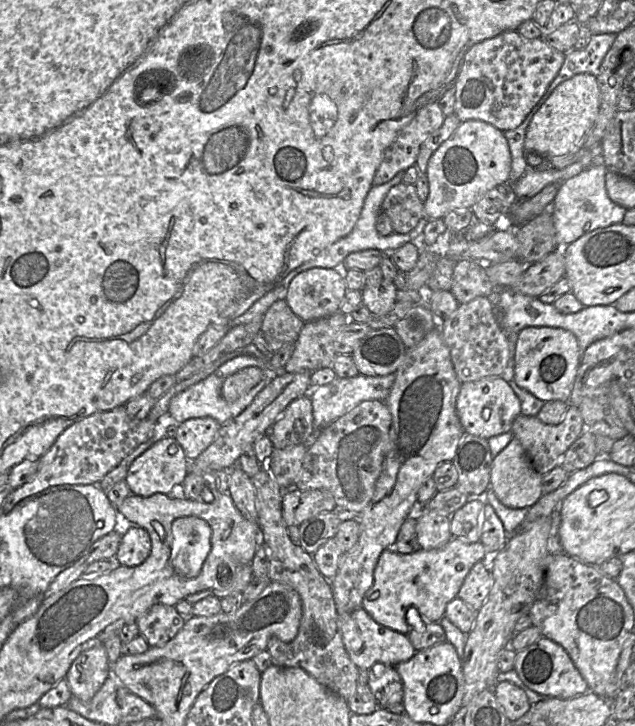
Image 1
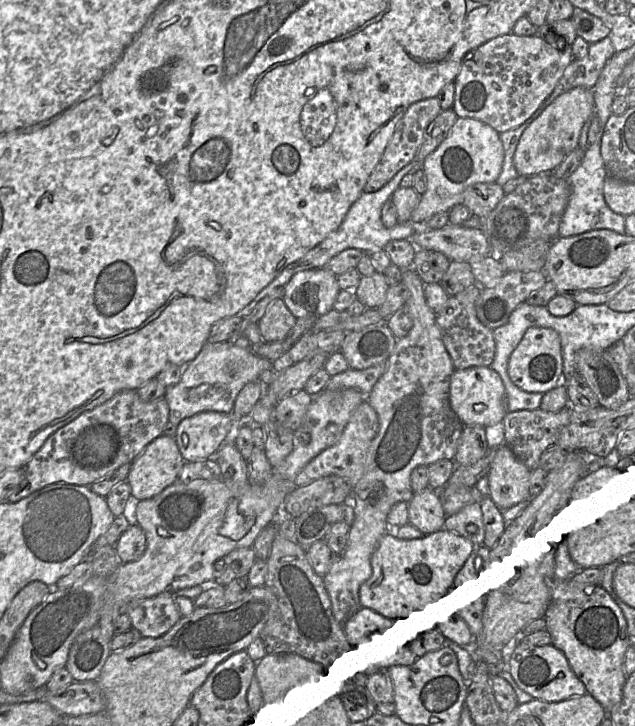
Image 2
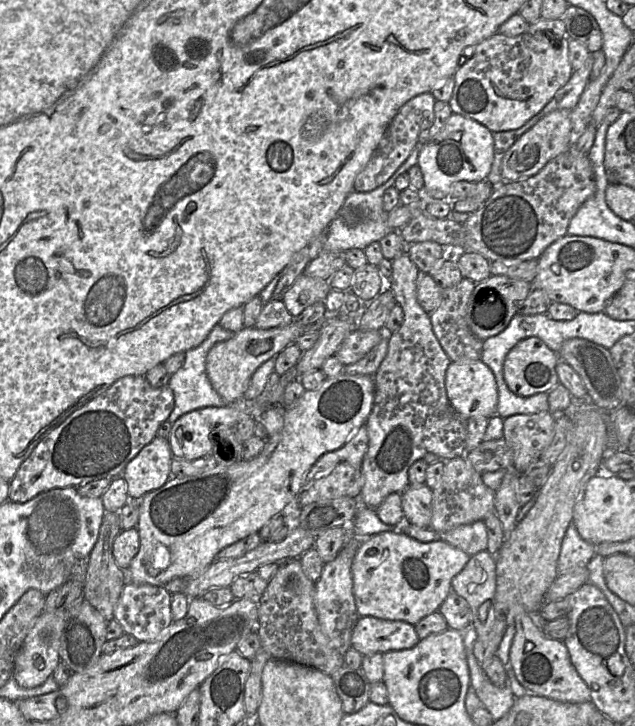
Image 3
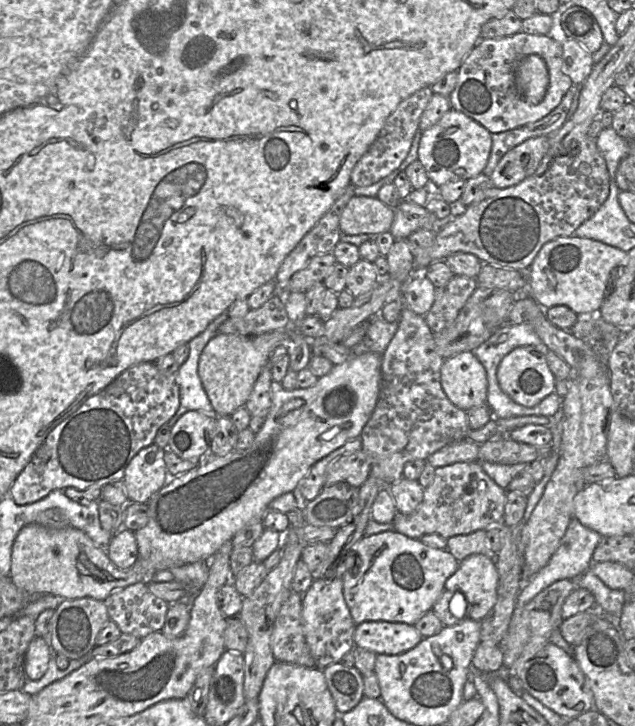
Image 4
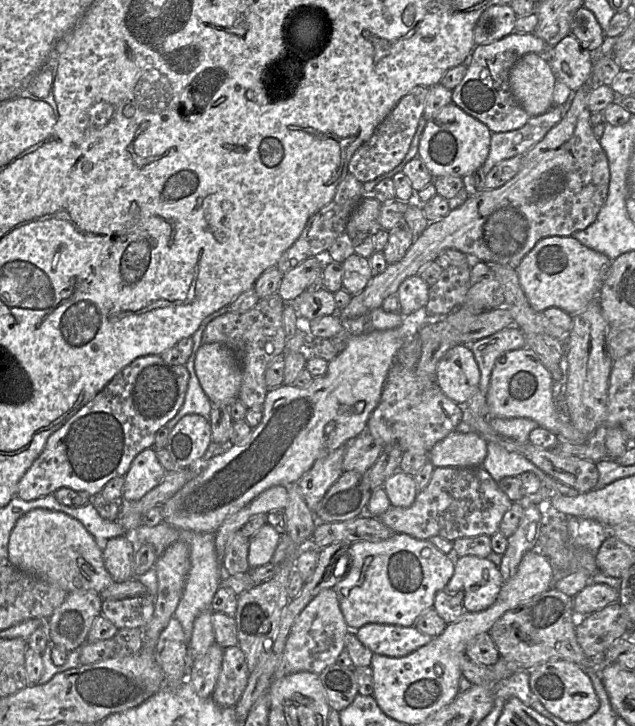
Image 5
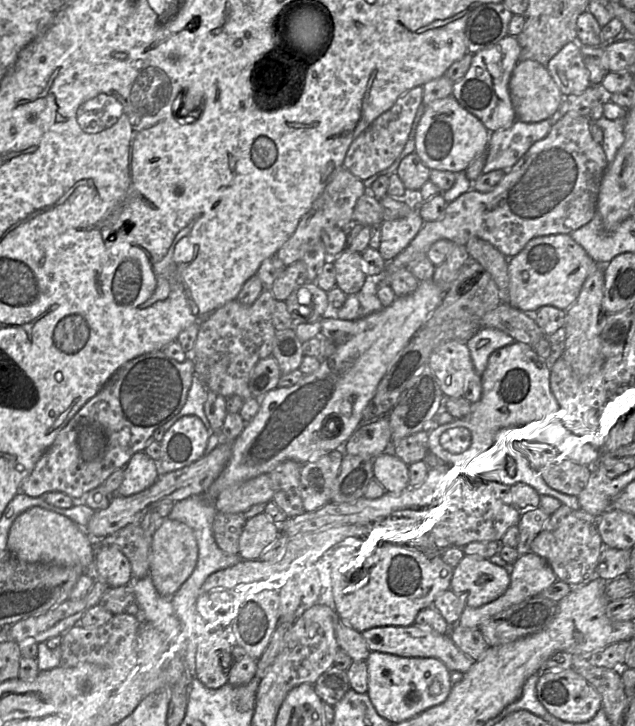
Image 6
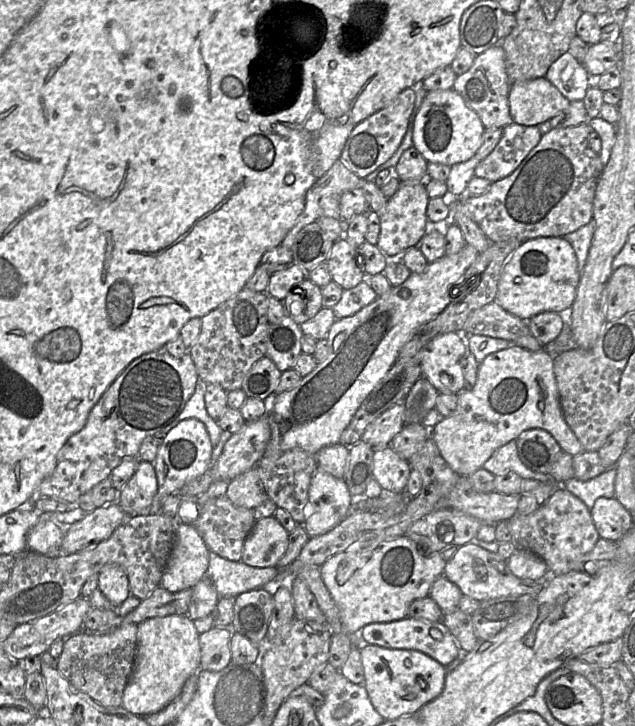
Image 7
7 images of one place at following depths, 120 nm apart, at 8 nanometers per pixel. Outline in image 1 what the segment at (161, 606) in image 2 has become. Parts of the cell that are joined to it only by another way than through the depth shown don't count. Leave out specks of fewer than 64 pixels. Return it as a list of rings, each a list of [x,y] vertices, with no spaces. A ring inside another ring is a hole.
[[[163,604],[154,605],[136,620],[140,635],[150,647],[164,646],[176,636],[185,622],[175,606]]]

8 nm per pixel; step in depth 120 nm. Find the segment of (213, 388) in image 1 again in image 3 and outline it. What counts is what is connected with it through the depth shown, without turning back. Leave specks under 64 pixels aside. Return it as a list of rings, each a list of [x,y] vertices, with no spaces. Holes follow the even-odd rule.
[[[217,323],[200,345],[185,352],[185,361],[182,367],[171,375],[170,381],[168,382],[168,387],[174,394],[174,408],[167,419],[171,425],[173,425],[182,415],[196,409],[229,405],[225,404],[210,383],[206,372],[206,356],[216,343],[228,340],[233,336],[233,332],[225,330]]]

